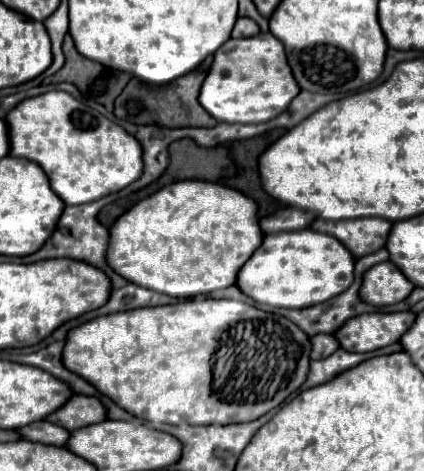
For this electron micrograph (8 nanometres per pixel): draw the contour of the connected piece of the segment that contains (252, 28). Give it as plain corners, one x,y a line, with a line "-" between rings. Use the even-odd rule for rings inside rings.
238,17
236,19
236,25
232,29
232,37
234,39
240,39
240,37
254,37
258,35
258,25
250,19
250,17

